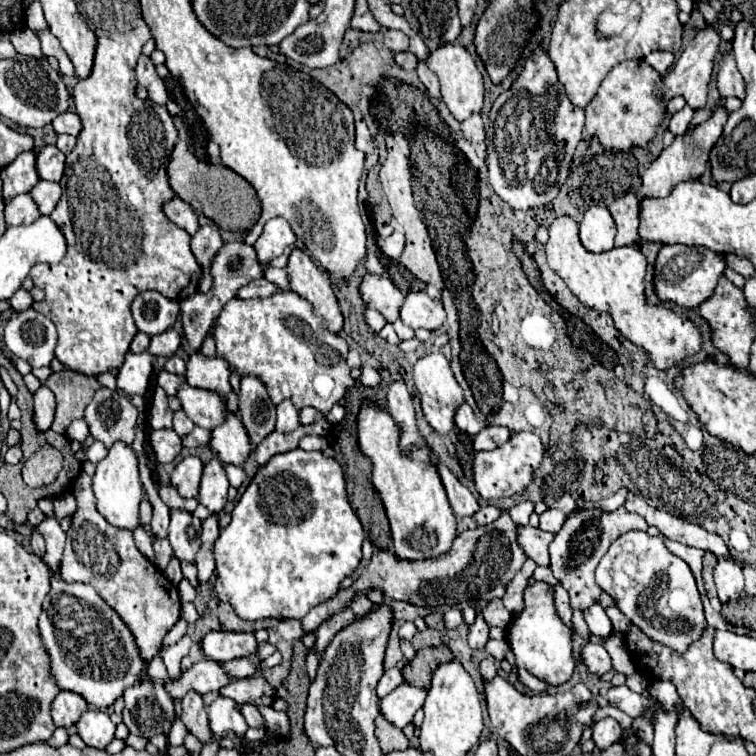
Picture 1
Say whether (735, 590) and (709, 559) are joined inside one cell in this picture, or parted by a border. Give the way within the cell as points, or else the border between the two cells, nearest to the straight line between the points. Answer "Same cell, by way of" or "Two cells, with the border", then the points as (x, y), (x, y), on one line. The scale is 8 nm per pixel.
Two cells, with the border (718, 559), (718, 564), (715, 566), (714, 569), (714, 583), (719, 598)

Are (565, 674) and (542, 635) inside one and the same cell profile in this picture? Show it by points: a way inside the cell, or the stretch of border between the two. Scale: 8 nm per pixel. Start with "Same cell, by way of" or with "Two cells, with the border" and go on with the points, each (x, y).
Same cell, by way of (557, 654)

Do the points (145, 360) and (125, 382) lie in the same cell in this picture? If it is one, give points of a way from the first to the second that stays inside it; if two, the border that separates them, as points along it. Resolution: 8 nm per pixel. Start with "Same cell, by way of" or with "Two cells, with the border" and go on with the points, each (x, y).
Same cell, by way of (132, 374)

